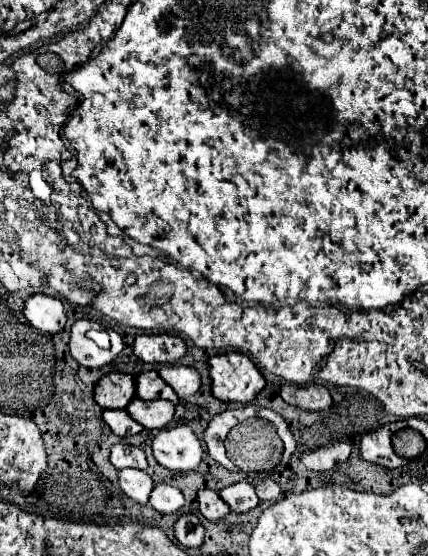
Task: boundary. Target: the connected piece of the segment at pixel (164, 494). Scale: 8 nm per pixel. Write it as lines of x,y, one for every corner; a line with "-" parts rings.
155,484
153,492
149,496
149,504
161,512
161,514
175,514
183,508
185,500
181,490
169,486
169,484

